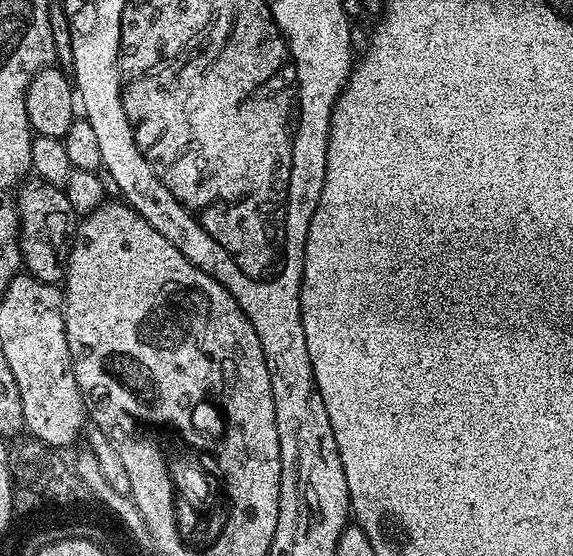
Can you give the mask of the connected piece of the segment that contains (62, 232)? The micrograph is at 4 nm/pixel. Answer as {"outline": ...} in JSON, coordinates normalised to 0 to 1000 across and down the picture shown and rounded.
{"outline":[[[72,324],[44,326],[28,349],[28,379],[35,383],[35,462],[47,491],[68,507],[110,509],[112,489],[119,484],[119,453],[126,448],[129,408],[136,399],[136,387],[122,374],[122,360],[110,340]]]}

